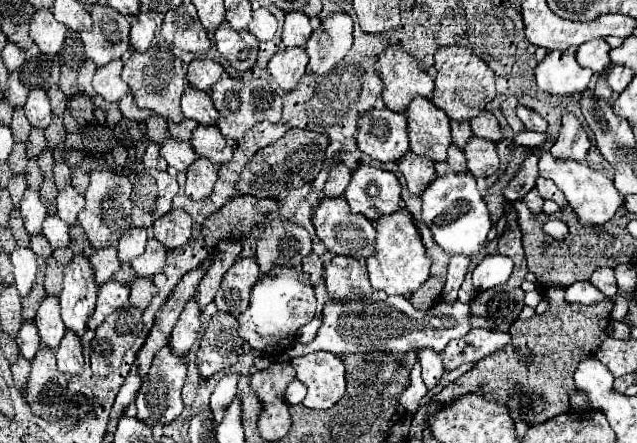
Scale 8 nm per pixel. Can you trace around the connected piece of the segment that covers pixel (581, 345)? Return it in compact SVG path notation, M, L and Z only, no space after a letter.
M563 287L547 289L545 295L551 299L553 309L549 309L545 315L533 315L527 321L515 321L509 329L513 341L505 345L505 349L499 349L481 359L469 373L461 375L457 381L441 389L435 395L435 401L449 403L455 397L481 389L489 399L507 403L513 391L521 391L525 395L521 407L525 411L527 423L543 423L551 417L567 413L569 393L575 391L573 373L579 361L591 357L607 339L605 329L609 325L611 301L599 301L593 305L569 305L563 301Z

